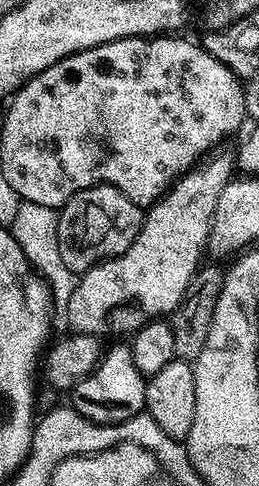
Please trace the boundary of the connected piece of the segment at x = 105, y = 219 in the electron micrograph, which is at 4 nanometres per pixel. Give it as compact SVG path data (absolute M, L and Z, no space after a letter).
M97 185L80 191L59 208L58 214L58 250L63 264L77 273L126 253L134 237L138 237L145 216L141 204L130 201L126 193L111 185Z

